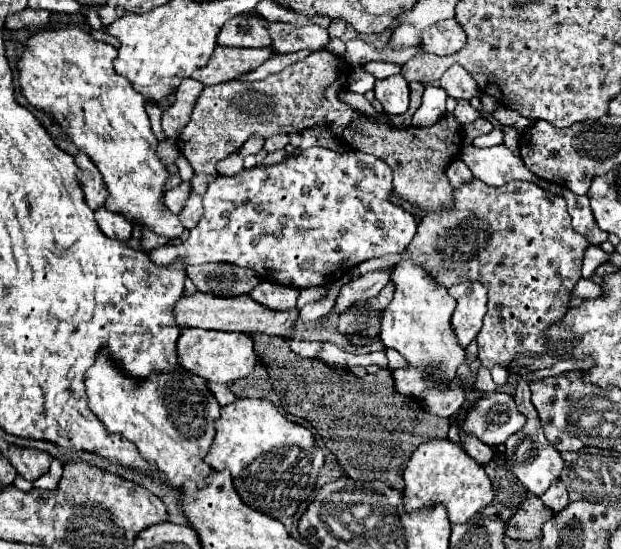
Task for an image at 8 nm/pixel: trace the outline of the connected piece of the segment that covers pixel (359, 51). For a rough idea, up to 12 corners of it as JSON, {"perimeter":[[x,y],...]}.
{"perimeter":[[362,40],[346,42],[346,62],[354,68],[372,60],[404,64],[418,46],[374,48]]}

